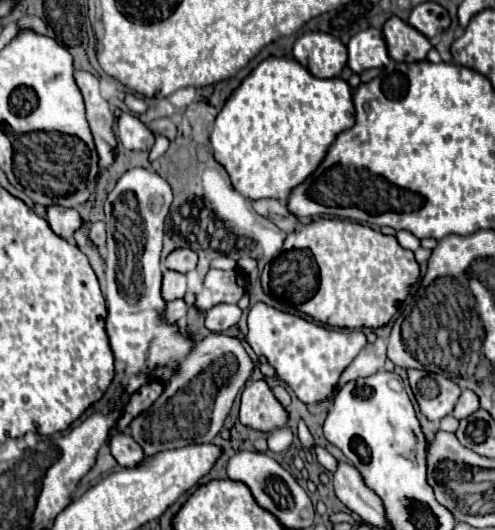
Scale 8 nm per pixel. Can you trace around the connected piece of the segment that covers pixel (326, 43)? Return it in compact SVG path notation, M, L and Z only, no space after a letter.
M305 32L293 44L293 56L317 78L335 78L347 64L345 44L327 32Z

